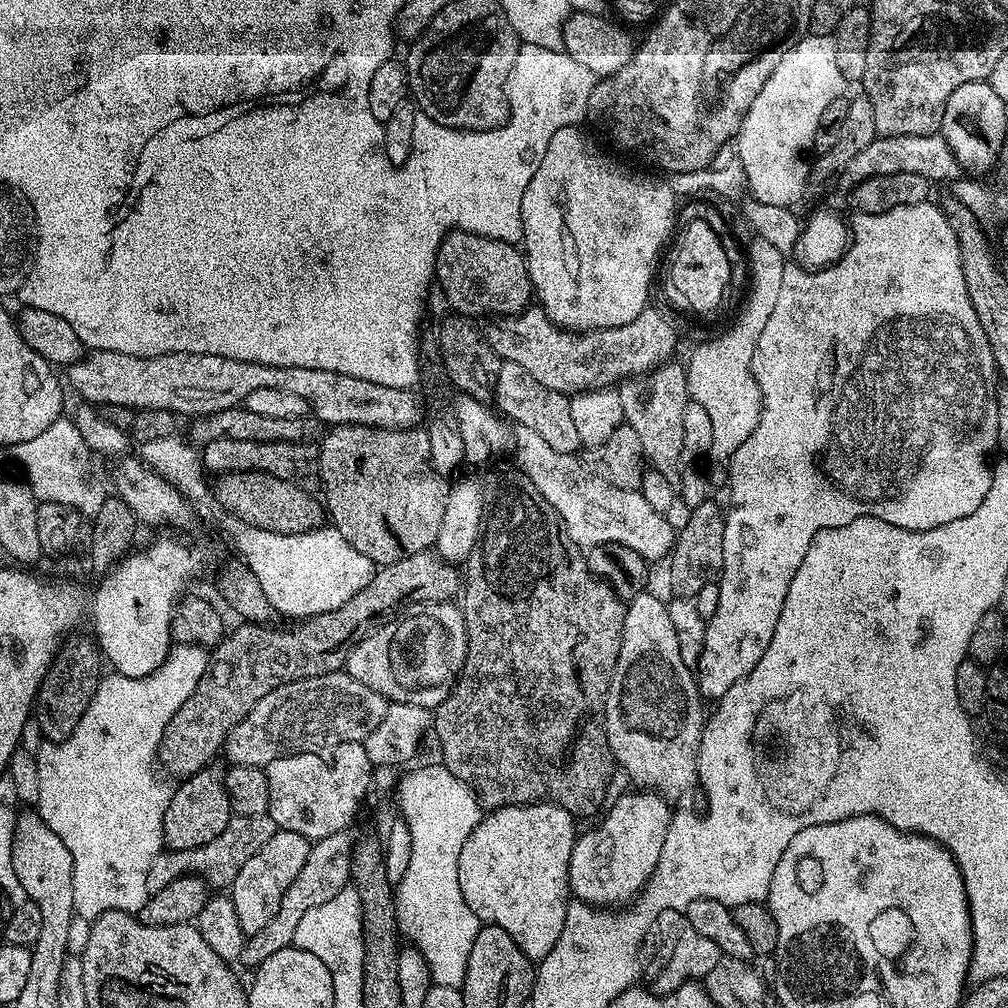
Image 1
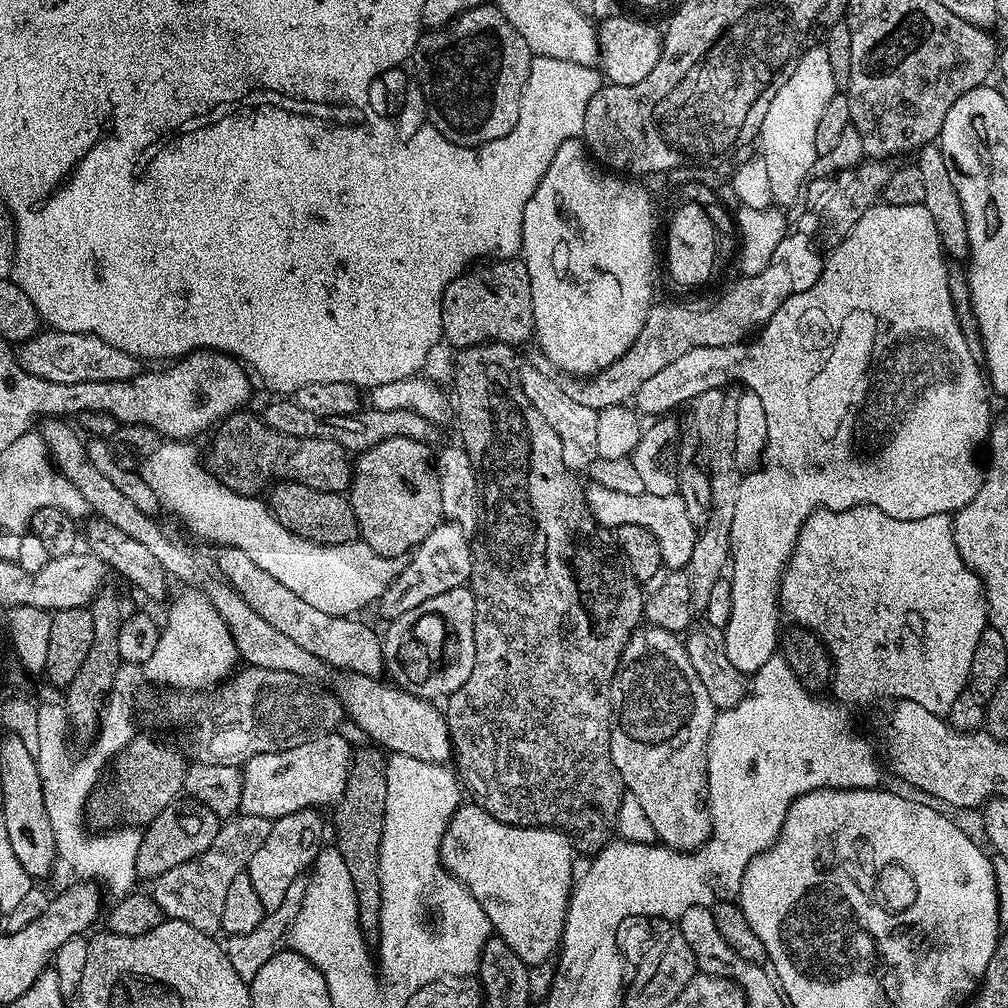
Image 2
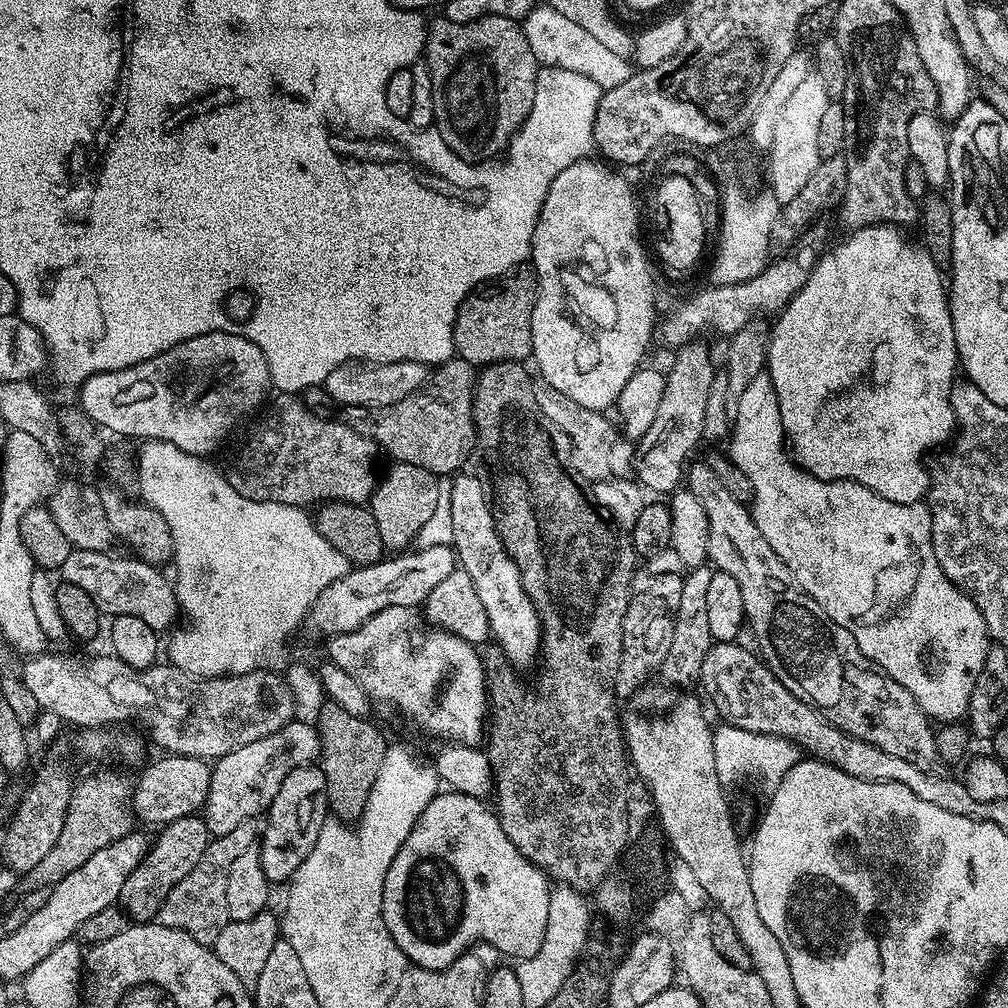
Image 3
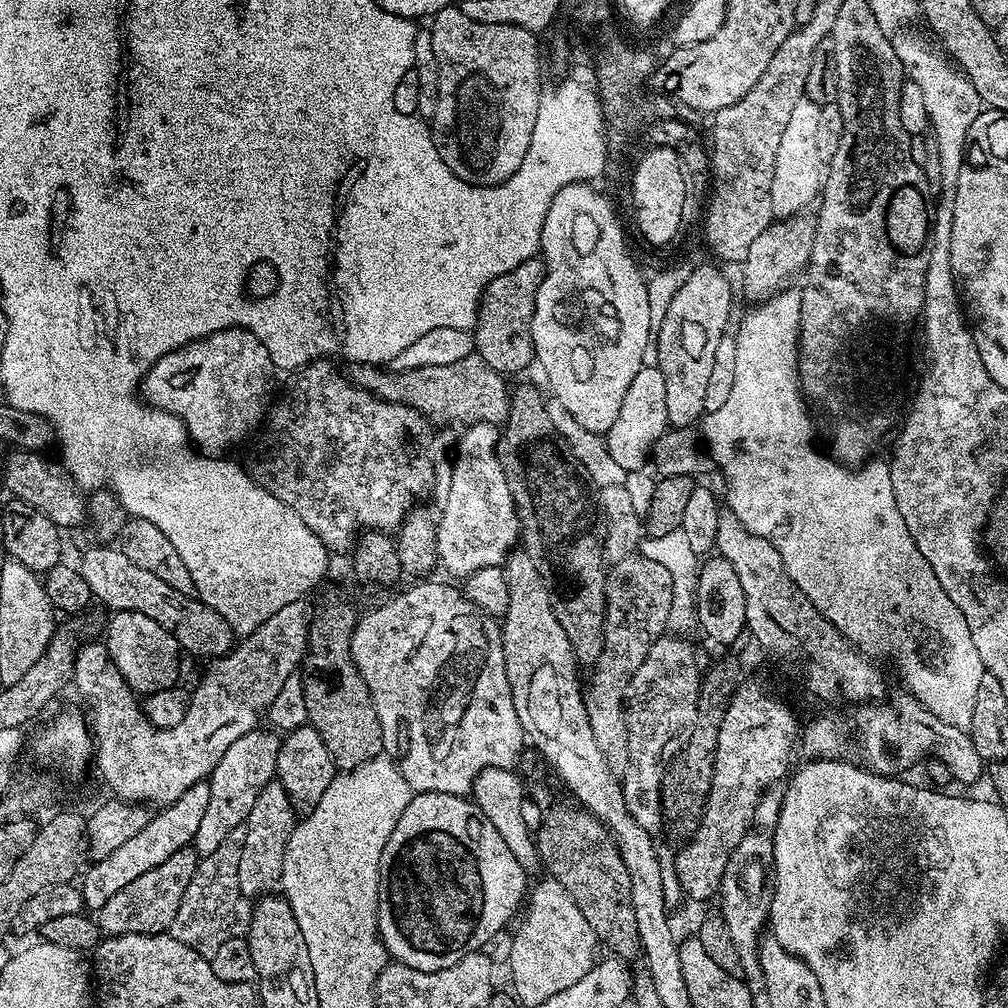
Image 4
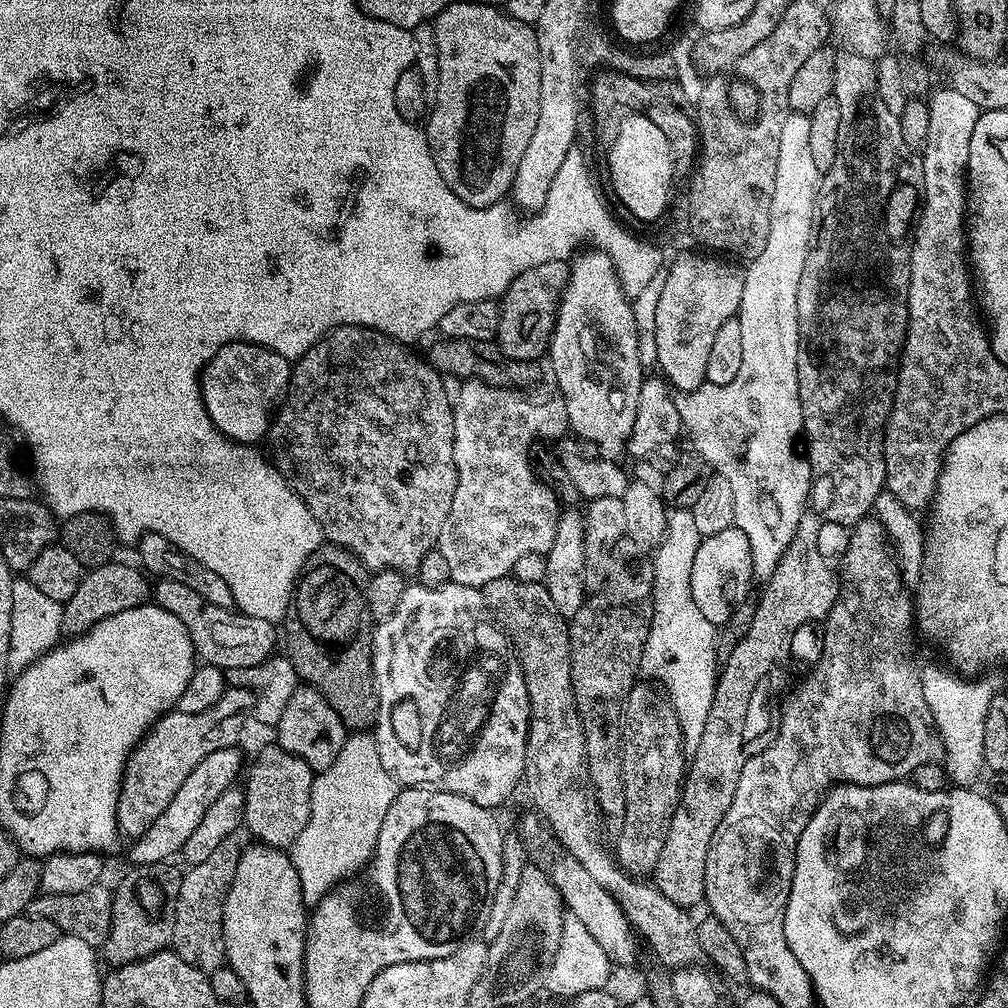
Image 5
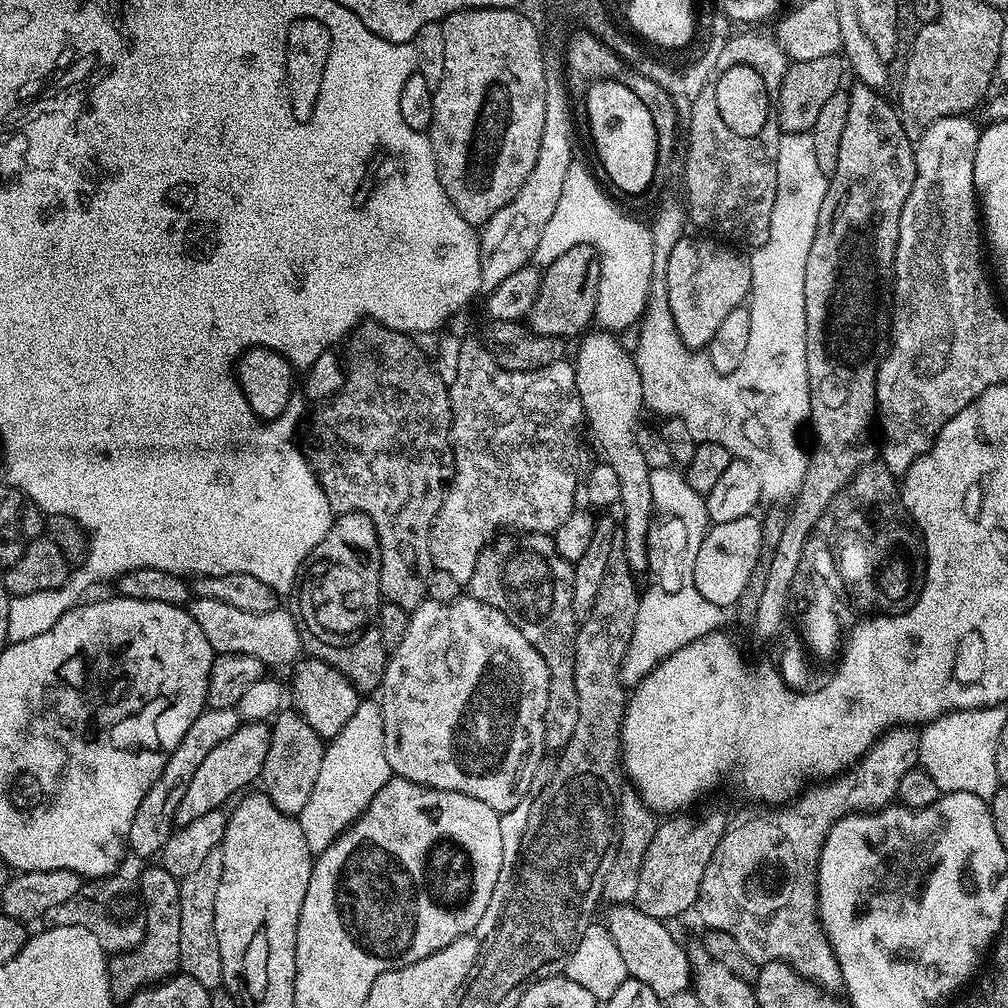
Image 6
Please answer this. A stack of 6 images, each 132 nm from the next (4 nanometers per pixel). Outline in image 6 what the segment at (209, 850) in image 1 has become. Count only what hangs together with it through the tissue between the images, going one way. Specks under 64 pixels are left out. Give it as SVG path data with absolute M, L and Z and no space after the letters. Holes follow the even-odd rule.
M219 848L190 874L180 880L180 909L178 950L183 975L194 978L198 986L215 990L222 984L222 954L218 954L218 938L214 934L214 902L218 899L218 882L222 882L222 854Z

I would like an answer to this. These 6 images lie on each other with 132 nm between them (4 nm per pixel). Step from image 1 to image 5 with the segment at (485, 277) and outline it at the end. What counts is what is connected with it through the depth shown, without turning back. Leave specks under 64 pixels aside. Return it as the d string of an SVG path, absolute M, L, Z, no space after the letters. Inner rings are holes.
M554 258L538 266L530 266L514 282L507 285L500 305L500 321L494 340L500 346L501 357L509 360L539 361L547 353L556 325L556 311L560 309L560 295L568 285L569 265Z

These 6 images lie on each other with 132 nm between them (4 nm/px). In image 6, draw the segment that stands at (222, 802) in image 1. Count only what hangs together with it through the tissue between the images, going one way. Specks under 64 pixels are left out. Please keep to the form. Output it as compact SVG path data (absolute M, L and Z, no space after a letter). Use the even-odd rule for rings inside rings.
M153 866L138 879L138 895L142 901L145 923L142 942L131 952L115 953L108 961L108 981L112 999L116 1002L128 1000L142 988L163 984L181 971L178 950L178 926L182 918L180 880L171 876L165 868Z

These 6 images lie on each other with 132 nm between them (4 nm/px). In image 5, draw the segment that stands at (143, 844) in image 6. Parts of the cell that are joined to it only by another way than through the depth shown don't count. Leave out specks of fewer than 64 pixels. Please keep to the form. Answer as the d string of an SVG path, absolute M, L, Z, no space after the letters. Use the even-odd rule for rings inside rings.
M245 686L225 687L222 698L210 706L210 710L202 710L202 714L182 714L175 710L163 715L155 724L149 728L143 740L133 748L128 756L128 761L124 767L124 777L120 783L120 793L118 794L118 806L116 807L116 827L121 833L124 832L129 838L144 836L146 830L154 826L154 818L170 806L170 801L176 797L182 782L186 782L186 777L214 750L219 748L231 748L237 743L240 731L244 728L244 719L253 715L253 692Z

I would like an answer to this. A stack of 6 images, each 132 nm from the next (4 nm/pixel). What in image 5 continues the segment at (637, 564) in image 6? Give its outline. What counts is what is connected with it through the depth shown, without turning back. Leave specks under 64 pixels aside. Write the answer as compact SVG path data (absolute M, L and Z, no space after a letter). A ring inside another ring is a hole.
M581 251L581 256L577 255L571 261L568 285L560 295L560 309L556 311L556 325L546 356L547 359L552 359L552 372L556 375L555 387L566 402L569 429L573 433L576 431L575 435L581 441L589 440L596 447L593 449L604 459L619 461L620 455L625 455L631 427L634 426L639 391L646 379L646 369L639 362L638 334L632 300L620 284L612 259L602 251L592 251Z

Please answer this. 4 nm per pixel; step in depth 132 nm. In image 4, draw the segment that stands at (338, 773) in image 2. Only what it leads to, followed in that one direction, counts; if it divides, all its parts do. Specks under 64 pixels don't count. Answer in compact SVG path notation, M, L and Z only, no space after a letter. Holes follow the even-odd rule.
M258 726L250 734L242 734L222 754L218 766L214 766L211 776L207 777L208 801L206 811L198 822L198 834L192 836L191 847L195 848L197 857L214 854L219 844L226 839L230 830L241 827L247 820L250 810L254 810L254 801L258 794L275 777L276 763L281 737L271 727Z

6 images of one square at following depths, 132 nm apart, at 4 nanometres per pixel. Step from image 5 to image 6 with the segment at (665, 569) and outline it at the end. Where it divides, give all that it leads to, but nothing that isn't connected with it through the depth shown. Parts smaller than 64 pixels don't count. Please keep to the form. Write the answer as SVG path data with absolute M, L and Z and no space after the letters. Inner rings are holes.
M688 586L679 593L681 604L664 604L661 608L640 607L638 618L634 618L634 634L628 643L628 653L620 671L621 680L632 686L639 684L642 677L651 668L655 668L668 653L693 643L699 636L717 631L725 623L720 616L708 616L708 620L700 616L700 620L696 620L696 612L704 608L704 604L696 604L696 596L700 592L699 587Z

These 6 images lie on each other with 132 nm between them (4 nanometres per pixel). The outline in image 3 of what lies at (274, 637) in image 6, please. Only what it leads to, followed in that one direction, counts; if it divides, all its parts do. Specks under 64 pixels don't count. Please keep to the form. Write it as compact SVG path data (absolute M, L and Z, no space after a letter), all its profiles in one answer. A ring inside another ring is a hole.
M78 548L72 551L70 558L66 558L66 562L62 562L58 572L64 575L61 576L63 583L86 590L86 594L94 598L94 606L98 606L105 617L142 618L142 622L158 634L167 633L177 623L176 616L181 615L173 581L169 577L167 580L159 567L147 564L145 560L116 555Z

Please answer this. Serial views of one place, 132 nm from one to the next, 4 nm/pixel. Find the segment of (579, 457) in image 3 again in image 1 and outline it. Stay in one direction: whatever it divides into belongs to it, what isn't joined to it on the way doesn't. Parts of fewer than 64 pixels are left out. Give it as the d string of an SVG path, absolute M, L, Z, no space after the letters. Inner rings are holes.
M510 361L501 363L494 389L494 400L495 396L497 404L495 407L512 424L530 426L530 430L534 430L534 434L539 434L548 445L554 446L554 450L575 453L581 447L577 427L574 426L571 414L569 397L542 386L526 370L522 370L521 366L516 366Z

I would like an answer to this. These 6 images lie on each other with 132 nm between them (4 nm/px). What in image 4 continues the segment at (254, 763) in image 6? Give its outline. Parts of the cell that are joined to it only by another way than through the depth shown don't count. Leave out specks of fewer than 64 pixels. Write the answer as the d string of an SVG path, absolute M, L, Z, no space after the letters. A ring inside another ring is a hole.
M207 783L195 784L190 790L186 790L186 794L182 794L182 798L178 798L175 804L163 805L153 815L152 820L146 822L146 826L142 830L138 830L138 834L134 838L122 842L122 846L118 846L118 850L114 850L110 854L106 854L104 860L95 861L92 867L96 868L89 870L88 877L85 878L84 884L82 883L87 907L98 910L104 905L104 901L114 898L114 894L118 894L118 890L122 890L122 886L126 886L126 882L134 882L134 878L146 874L146 870L160 865L161 862L166 862L166 858L170 858L170 854L191 845L192 836L198 834L198 822L206 811L207 801Z

